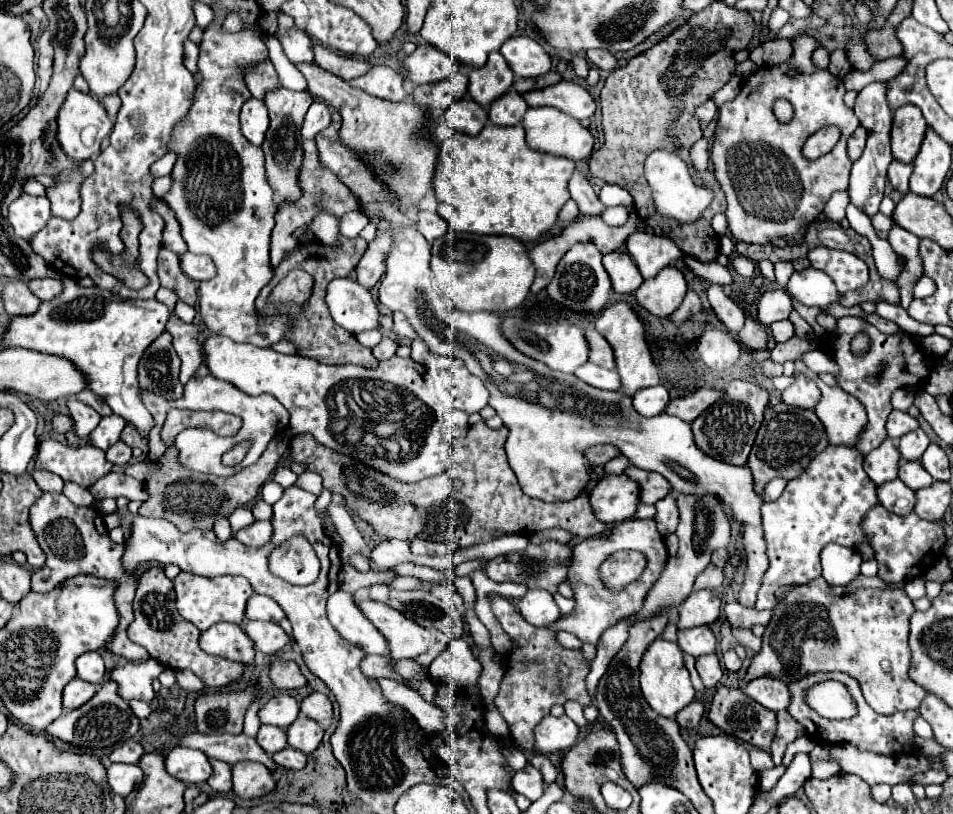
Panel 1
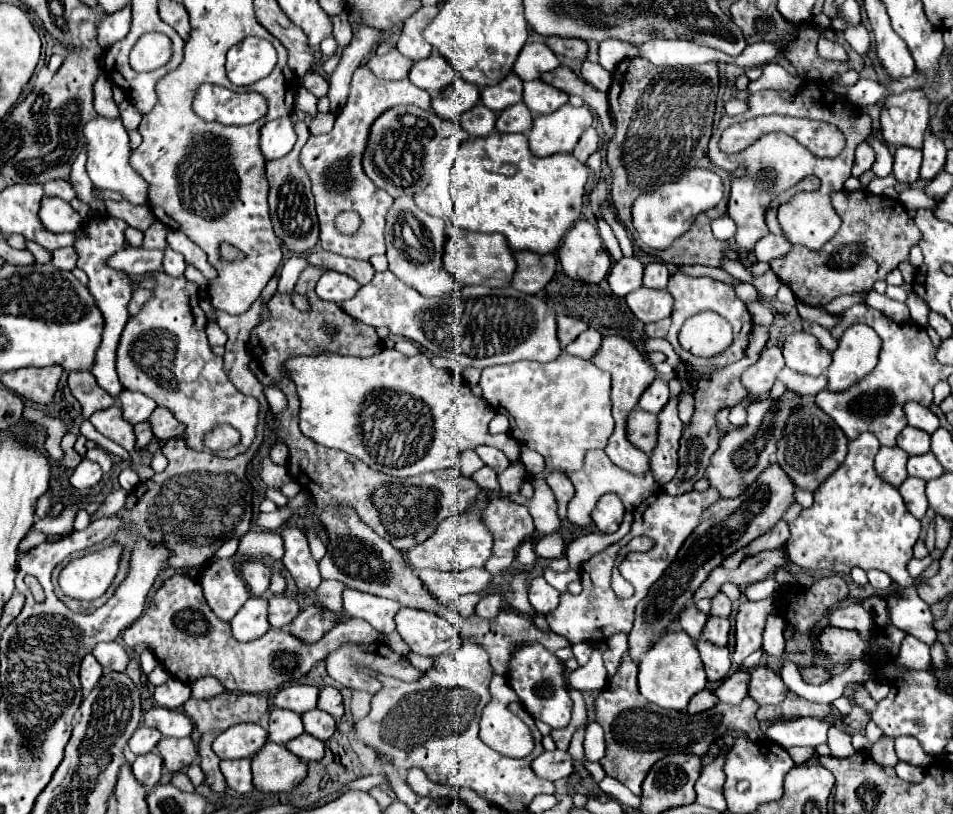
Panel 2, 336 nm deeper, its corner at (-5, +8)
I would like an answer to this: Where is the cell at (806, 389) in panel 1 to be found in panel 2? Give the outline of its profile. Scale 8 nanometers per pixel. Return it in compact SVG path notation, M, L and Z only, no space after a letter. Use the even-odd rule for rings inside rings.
M797 331L795 335L789 335L785 339L783 355L787 367L805 375L823 375L823 371L833 361L831 353L823 349L815 337L811 337L809 333L805 335L805 331Z

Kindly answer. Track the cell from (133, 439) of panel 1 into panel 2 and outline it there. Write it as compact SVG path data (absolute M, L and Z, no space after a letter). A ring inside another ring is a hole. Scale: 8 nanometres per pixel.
M157 407L149 421L151 421L153 433L159 441L169 441L169 439L181 437L185 433L185 425L181 421L177 421L175 415L165 407Z

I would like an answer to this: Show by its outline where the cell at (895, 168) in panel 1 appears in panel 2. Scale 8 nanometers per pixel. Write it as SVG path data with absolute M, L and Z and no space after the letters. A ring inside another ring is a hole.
M897 147L893 175L899 183L915 183L919 179L921 151L913 147Z

